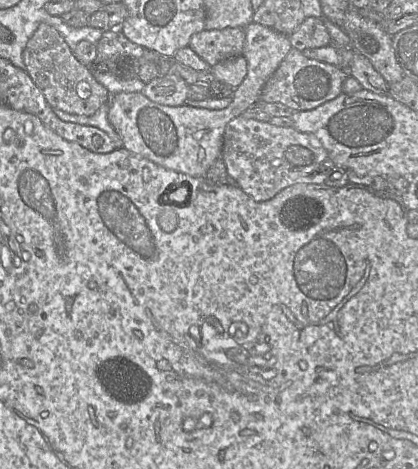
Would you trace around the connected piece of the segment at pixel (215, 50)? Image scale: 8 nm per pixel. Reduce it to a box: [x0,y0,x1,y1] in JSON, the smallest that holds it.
[188,28,245,67]

